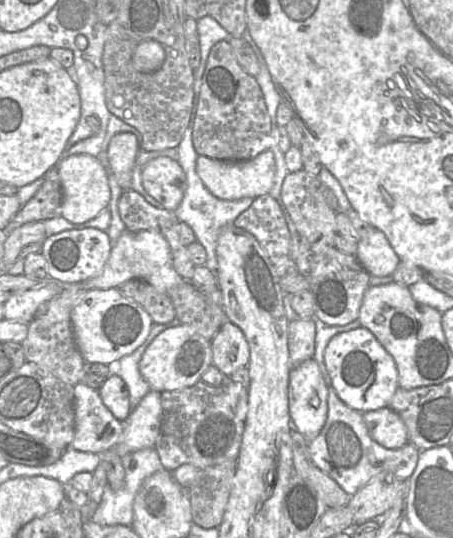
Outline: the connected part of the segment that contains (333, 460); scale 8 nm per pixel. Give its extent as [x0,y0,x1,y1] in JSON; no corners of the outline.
[309,387,420,496]

